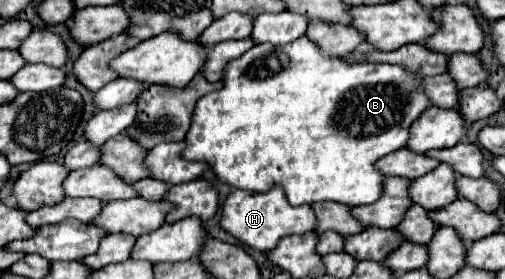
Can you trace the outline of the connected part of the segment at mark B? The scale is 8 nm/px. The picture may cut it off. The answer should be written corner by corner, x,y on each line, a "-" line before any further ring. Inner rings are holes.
308,37
288,45
254,45
224,67
222,89
204,95
196,103
182,157
206,161
210,171
234,189
266,193
278,185
284,189
290,205
316,201
336,201
350,207
370,205
380,197
384,181
374,163
402,149
412,121
430,107
420,81
420,75
408,73
400,65
348,65
342,57
324,57

